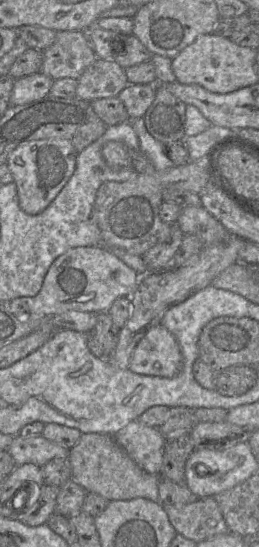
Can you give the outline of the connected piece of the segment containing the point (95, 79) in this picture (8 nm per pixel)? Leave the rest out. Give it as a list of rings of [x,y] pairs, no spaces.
[[[96,59],[77,80],[75,97],[85,101],[117,97],[129,84],[125,70],[113,59]]]

